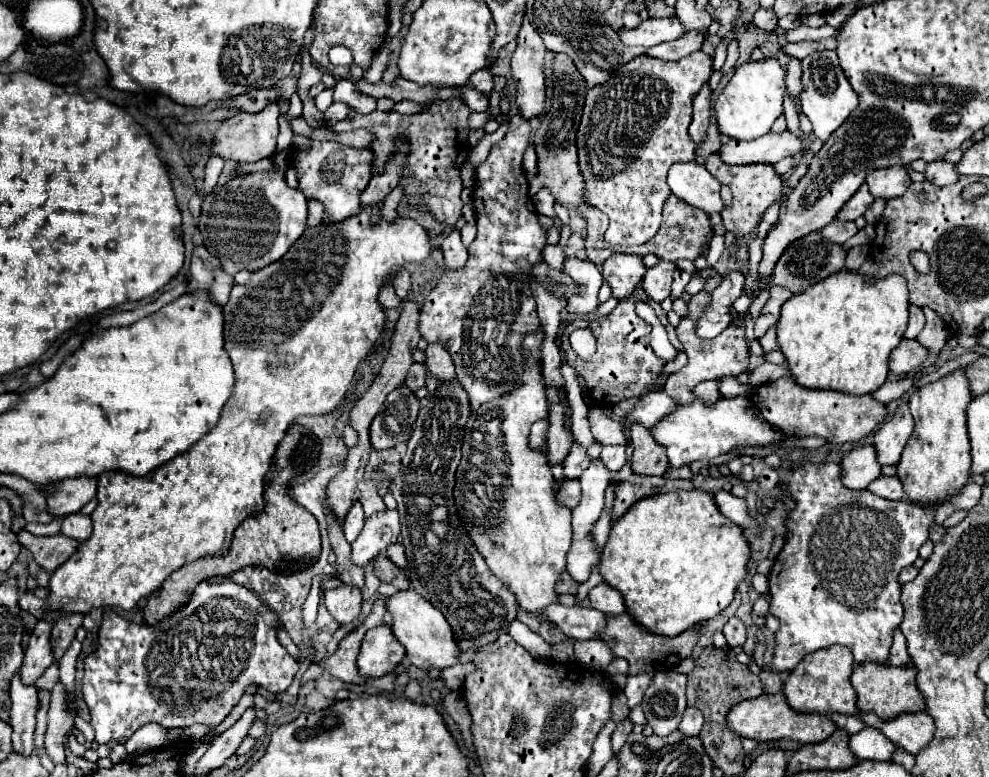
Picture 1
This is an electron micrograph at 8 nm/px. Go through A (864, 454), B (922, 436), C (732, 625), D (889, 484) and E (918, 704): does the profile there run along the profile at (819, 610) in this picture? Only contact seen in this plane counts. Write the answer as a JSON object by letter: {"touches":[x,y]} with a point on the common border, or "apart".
{"A":{"touches":[847,486]},"B":{"touches":[916,503]},"C":"apart","D":{"touches":[884,497]},"E":{"touches":[872,662]}}

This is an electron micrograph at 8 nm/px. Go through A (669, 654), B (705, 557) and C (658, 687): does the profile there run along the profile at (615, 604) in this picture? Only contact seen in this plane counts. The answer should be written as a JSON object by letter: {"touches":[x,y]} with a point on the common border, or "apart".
{"A":{"touches":[617,615]},"B":{"touches":[617,591]},"C":"apart"}

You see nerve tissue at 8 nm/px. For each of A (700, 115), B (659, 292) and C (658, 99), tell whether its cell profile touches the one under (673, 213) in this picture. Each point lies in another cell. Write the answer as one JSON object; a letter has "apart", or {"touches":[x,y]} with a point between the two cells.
{"A":"apart","B":{"touches":[667,260]},"C":{"touches":[661,219]}}

